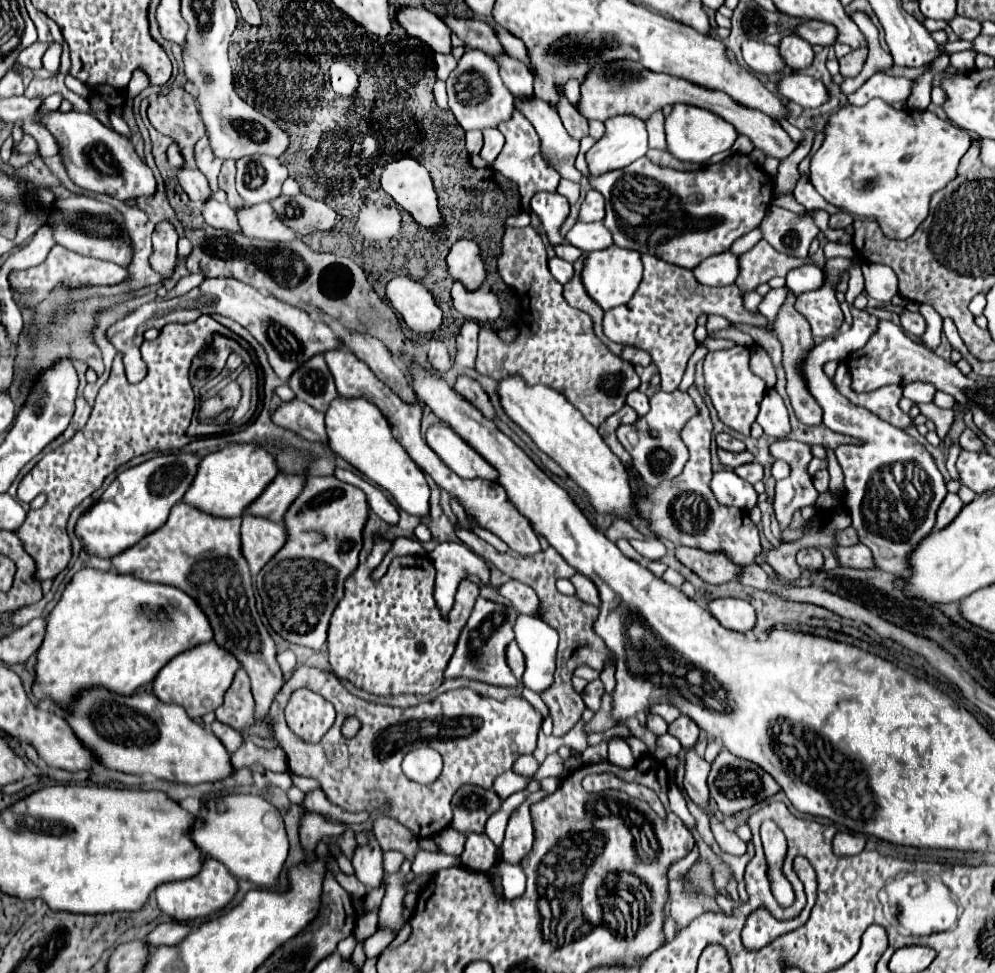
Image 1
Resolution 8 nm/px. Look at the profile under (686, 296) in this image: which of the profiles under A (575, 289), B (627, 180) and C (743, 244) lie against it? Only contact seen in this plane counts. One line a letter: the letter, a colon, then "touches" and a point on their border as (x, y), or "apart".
A: touches (602, 328)
B: touches (667, 261)
C: apart

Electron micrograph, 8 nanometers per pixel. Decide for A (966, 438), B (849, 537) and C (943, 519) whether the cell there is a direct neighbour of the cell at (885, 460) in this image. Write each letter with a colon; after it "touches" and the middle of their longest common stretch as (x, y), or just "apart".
A: apart
B: touches (856, 533)
C: touches (937, 511)

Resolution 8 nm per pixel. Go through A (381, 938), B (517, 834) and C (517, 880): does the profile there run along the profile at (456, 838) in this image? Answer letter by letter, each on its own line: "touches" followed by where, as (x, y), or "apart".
A: apart
B: apart
C: apart

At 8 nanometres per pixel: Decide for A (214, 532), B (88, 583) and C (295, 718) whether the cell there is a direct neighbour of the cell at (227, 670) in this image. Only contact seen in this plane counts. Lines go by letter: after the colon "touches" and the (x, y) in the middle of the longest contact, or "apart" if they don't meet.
A: touches (228, 651)
B: touches (181, 653)
C: apart

